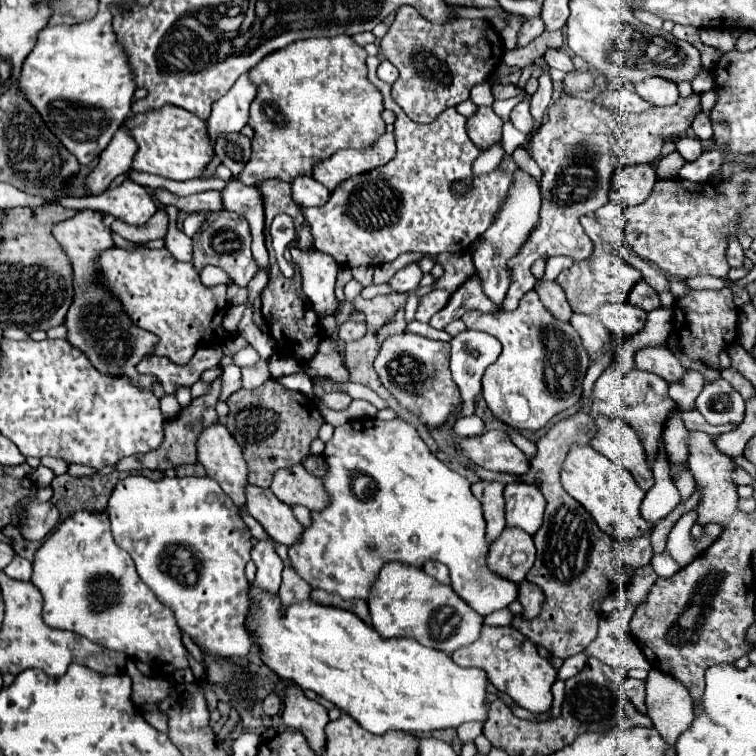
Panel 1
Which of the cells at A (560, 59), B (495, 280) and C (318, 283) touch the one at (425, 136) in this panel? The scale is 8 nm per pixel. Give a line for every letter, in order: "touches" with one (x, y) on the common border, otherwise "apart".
A: apart
B: touches (495, 212)
C: touches (328, 254)

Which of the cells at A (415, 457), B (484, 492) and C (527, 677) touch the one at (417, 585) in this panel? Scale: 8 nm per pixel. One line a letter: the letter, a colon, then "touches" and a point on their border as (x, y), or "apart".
A: touches (383, 566)
B: apart
C: touches (470, 643)

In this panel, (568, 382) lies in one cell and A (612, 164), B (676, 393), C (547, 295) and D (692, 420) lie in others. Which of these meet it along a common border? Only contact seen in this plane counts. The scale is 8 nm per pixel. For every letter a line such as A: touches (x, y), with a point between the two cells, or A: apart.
A: touches (498, 310)
B: apart
C: touches (547, 308)
D: apart

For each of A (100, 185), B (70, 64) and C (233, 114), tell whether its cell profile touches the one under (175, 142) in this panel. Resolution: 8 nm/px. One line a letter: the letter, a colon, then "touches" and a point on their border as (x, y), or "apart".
A: touches (135, 143)
B: touches (124, 119)
C: touches (206, 134)

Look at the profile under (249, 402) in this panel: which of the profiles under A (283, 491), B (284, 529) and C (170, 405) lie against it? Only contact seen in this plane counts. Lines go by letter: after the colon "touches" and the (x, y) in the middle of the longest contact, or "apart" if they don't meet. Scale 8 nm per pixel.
A: touches (280, 469)
B: touches (258, 485)
C: apart

